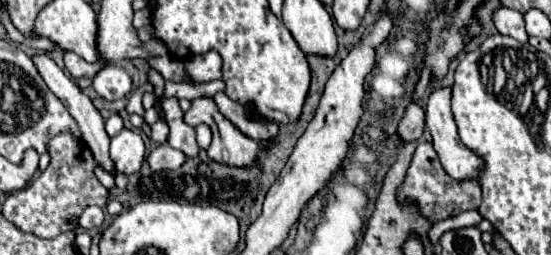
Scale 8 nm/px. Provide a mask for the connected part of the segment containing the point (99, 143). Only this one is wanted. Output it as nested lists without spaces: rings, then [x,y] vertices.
[[[35,54],[35,56],[31,56],[31,60],[33,60],[33,64],[37,66],[37,70],[39,70],[43,82],[47,84],[47,88],[65,104],[65,108],[69,110],[69,114],[77,120],[79,130],[83,132],[83,140],[85,140],[87,146],[91,148],[91,152],[93,152],[93,156],[95,156],[95,162],[97,162],[99,166],[103,166],[107,172],[113,174],[111,158],[109,158],[109,136],[107,136],[107,132],[105,132],[105,122],[103,122],[99,110],[93,106],[91,98],[85,96],[85,94],[77,88],[77,84],[75,84],[71,78],[67,78],[67,74],[65,74],[47,54]]]

